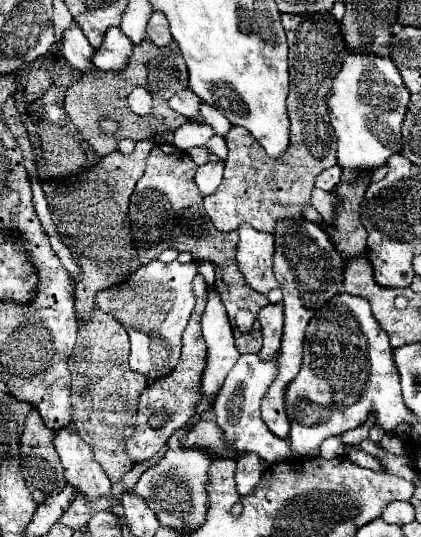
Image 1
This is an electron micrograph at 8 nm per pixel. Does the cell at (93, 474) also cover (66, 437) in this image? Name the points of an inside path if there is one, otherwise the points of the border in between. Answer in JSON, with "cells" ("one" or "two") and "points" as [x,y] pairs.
{"cells":"one","points":[[75,456]]}

